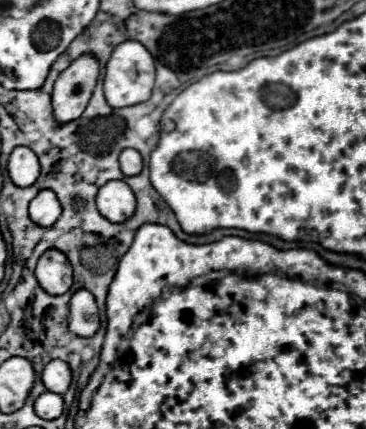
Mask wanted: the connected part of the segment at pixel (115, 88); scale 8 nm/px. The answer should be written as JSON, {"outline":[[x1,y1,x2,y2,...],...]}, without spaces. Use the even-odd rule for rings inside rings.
{"outline":[[124,41,120,43,114,51,112,57,106,65,106,75,104,75,104,95,110,107,120,109,120,107,130,107,144,103,150,99,152,89,154,89,154,59,146,51,146,47,138,41]]}

